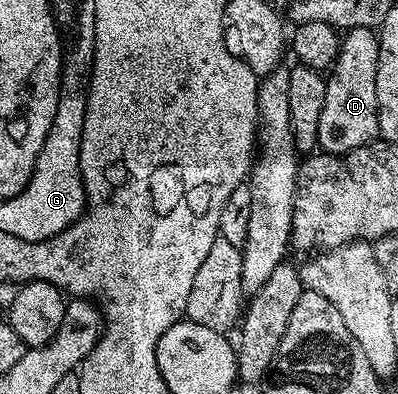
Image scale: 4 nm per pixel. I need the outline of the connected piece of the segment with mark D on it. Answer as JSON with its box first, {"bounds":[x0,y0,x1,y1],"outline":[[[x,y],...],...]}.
{"bounds":[318,27,379,155],"outline":[[[355,27],[353,31],[344,31],[340,40],[340,52],[336,63],[330,68],[331,74],[326,82],[326,105],[322,105],[322,117],[318,117],[318,147],[321,152],[330,155],[344,155],[359,147],[365,147],[379,136],[378,129],[378,49],[379,38],[370,33],[367,27]]]}

